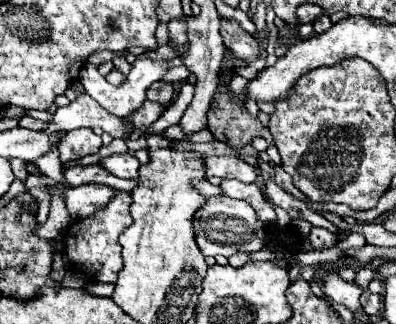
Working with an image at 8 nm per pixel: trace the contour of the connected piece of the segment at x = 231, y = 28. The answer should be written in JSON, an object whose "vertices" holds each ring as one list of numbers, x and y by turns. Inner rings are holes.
{"vertices":[[221,19,221,35,225,41,225,47,233,53,233,57,243,59,247,63,255,61,259,57,259,43,243,31,243,27,235,19]]}

